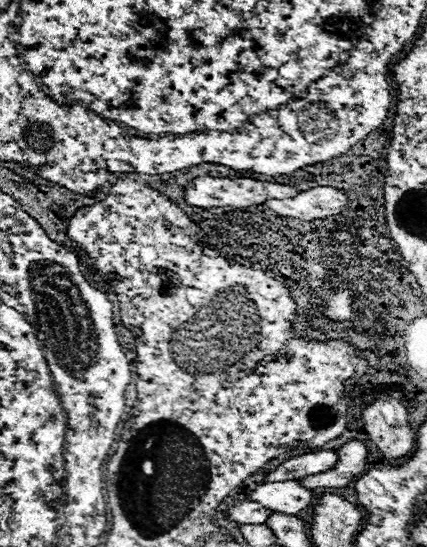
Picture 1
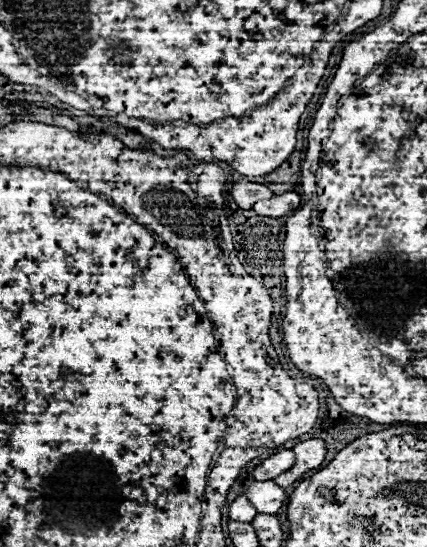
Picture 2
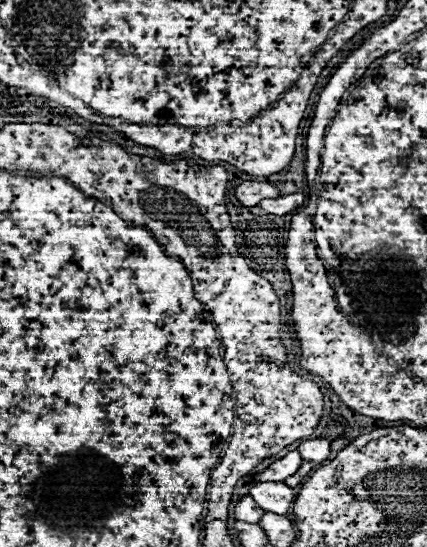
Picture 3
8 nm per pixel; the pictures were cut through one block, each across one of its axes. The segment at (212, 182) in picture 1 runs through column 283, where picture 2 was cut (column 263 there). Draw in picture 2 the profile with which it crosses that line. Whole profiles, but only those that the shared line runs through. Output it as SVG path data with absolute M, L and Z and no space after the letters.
M236 182L234 188L232 188L232 198L234 202L240 206L240 208L252 208L254 202L258 200L264 200L264 198L270 198L274 196L274 192L264 186L264 184L256 184L256 182Z

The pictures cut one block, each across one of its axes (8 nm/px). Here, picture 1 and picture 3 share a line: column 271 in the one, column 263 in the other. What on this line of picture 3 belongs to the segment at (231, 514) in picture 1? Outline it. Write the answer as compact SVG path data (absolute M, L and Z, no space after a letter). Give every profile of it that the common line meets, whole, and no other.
M244 496L234 508L234 518L240 522L258 524L262 516L264 516L262 508L258 508L258 504L254 504L254 500L250 500L250 496Z

